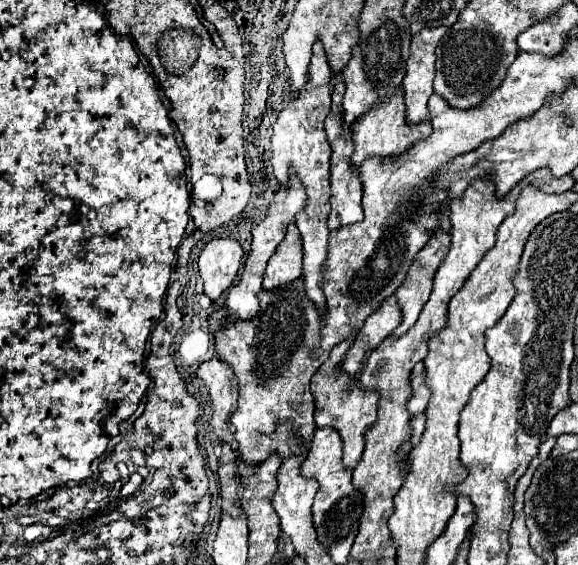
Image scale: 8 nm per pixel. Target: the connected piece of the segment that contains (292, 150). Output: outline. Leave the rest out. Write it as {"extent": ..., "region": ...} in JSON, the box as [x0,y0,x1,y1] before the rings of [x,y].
{"extent":[271,42,331,310],"region":[[[321,42],[313,46],[313,58],[309,64],[311,70],[311,80],[303,90],[299,90],[299,98],[289,98],[287,106],[279,114],[275,126],[273,126],[273,152],[271,152],[271,166],[275,172],[275,178],[279,186],[289,186],[289,170],[293,168],[297,178],[301,180],[305,192],[307,192],[307,204],[303,212],[297,214],[295,224],[301,232],[303,238],[303,282],[305,282],[305,294],[307,298],[321,310],[325,310],[325,296],[321,290],[323,284],[323,268],[327,262],[329,254],[329,230],[327,230],[327,210],[329,208],[329,156],[331,156],[331,146],[325,138],[323,130],[323,120],[329,114],[331,106],[331,70],[323,52]]]}

